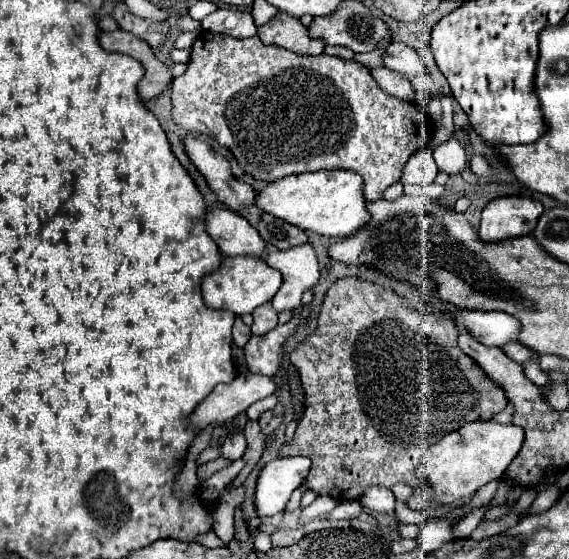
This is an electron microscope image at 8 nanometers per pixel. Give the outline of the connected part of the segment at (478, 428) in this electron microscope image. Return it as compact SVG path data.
M478 420L462 426L456 432L446 434L438 444L430 446L418 466L416 476L426 482L434 498L442 504L456 504L468 500L478 488L492 480L498 480L524 442L524 430L514 424L498 424L494 420Z

